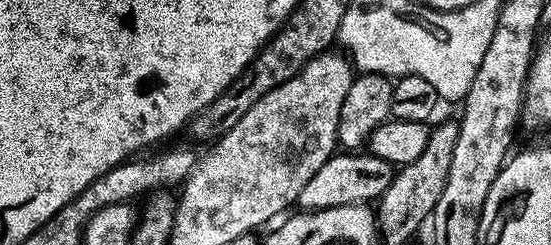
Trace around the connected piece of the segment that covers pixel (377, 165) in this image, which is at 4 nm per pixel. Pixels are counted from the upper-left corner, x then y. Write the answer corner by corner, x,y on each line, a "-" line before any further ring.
368,151
335,152
334,156
326,160
324,167
320,167
320,171
316,171
316,175
312,175
308,183
304,183
304,191
300,191
296,202
297,208
302,211
313,211
377,202
382,192
389,187
395,172
395,166
389,165
387,161

